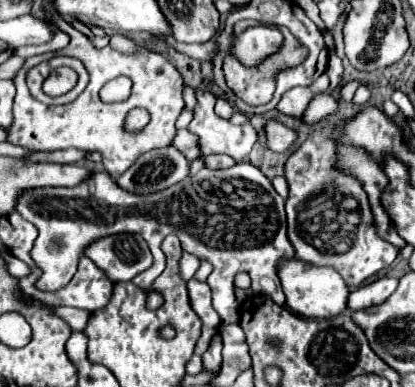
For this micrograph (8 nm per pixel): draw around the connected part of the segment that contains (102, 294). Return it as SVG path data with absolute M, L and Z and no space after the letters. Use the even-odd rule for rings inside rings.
M83 257L78 265L77 275L59 291L47 293L39 291L35 287L37 281L31 285L25 285L27 293L33 297L37 295L39 301L45 301L49 305L67 305L67 307L79 307L79 309L101 309L111 301L113 295L113 283L101 273L101 269L95 267L95 263L89 257Z

